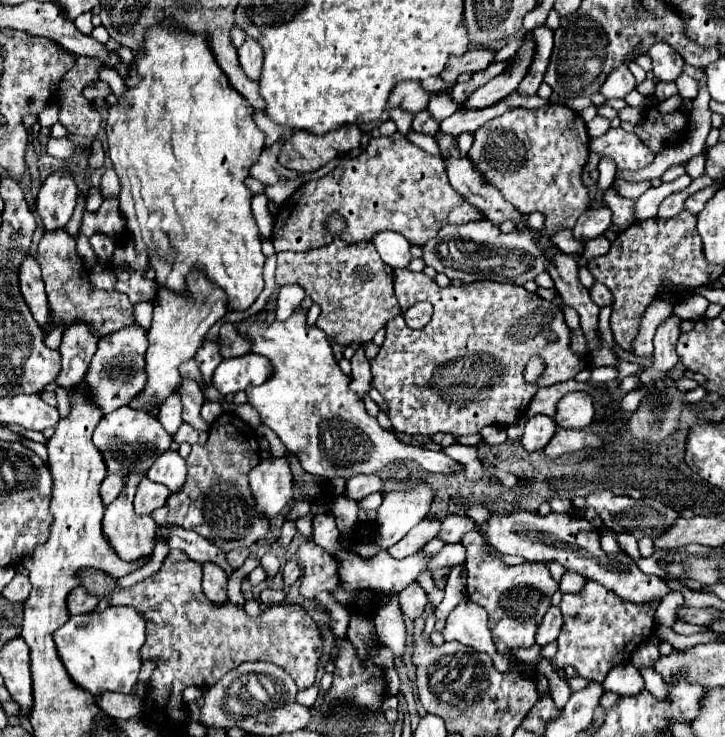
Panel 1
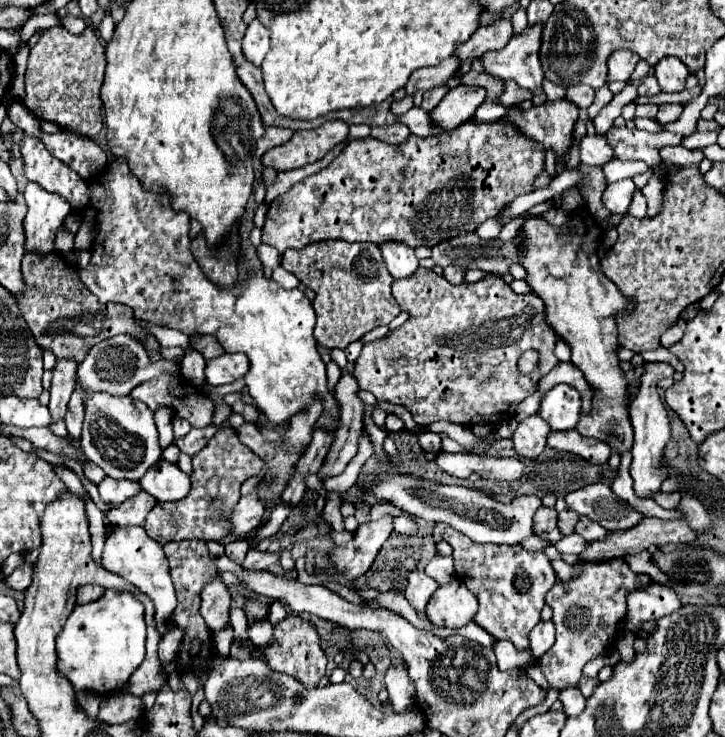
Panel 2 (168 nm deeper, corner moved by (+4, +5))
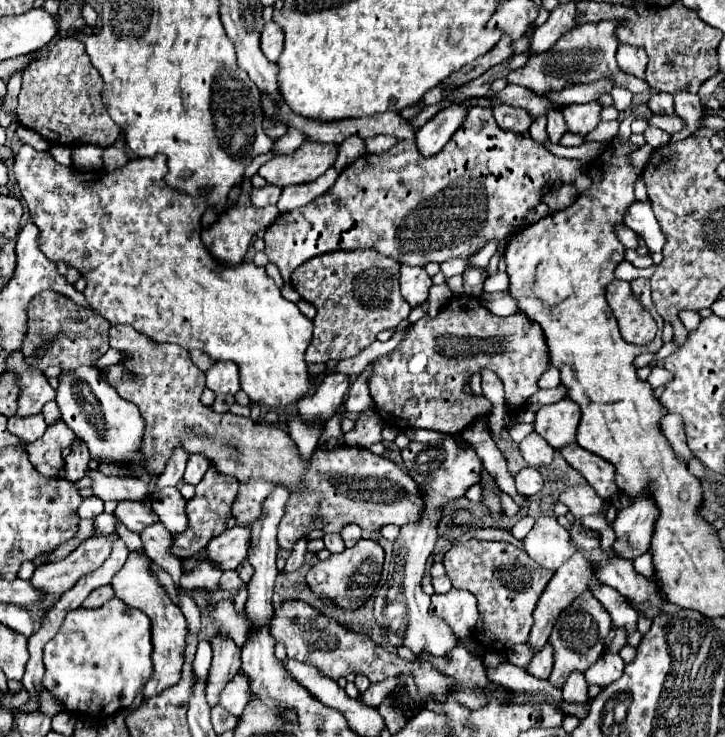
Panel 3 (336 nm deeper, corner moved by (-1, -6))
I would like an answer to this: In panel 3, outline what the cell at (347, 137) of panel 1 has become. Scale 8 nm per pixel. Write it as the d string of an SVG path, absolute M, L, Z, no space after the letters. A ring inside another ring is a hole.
M302 143L292 155L278 155L260 167L260 175L278 187L294 183L310 183L318 179L336 161L336 145L332 143Z

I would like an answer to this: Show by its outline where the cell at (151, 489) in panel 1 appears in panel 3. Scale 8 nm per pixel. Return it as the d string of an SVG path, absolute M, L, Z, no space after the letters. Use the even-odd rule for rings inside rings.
M92 537L86 543L78 545L66 559L38 567L34 571L30 583L36 589L44 589L46 593L62 595L70 587L74 587L74 583L82 575L92 573L108 559L110 545L112 545L112 539Z

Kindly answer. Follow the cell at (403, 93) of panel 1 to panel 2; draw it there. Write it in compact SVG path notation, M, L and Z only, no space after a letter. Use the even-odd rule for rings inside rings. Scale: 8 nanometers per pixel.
M447 58L447 60L443 60L441 64L437 64L433 68L421 68L419 72L413 72L413 76L409 78L409 84L405 86L405 90L407 90L407 94L413 94L417 90L427 92L431 88L443 86L453 76L453 72L457 68L459 68L459 62L455 58Z

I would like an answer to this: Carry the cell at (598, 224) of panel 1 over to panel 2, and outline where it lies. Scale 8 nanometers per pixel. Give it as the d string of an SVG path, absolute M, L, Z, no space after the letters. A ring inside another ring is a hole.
M627 178L627 180L619 180L619 182L609 184L605 188L601 200L609 212L621 214L621 212L627 212L631 198L633 198L633 192L635 192L635 184L631 178Z

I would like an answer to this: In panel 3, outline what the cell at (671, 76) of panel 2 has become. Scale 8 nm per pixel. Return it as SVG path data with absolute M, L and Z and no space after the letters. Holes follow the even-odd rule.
M678 91L674 95L674 109L676 115L684 121L684 129L671 135L670 142L675 143L690 137L694 131L702 129L702 119L704 119L704 107L700 103L700 97L688 91Z

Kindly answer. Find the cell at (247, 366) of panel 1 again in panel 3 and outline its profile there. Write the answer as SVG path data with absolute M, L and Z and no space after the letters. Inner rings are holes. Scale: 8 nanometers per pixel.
M216 361L214 367L206 373L206 387L214 393L238 393L240 391L240 373L236 363Z

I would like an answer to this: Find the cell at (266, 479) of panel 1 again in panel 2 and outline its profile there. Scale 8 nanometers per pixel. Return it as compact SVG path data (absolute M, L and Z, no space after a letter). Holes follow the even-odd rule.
M257 484L249 496L241 496L239 504L235 506L233 514L229 516L229 520L235 526L233 534L245 536L253 528L257 528L257 524L261 524L263 514L265 514L265 500L259 498L259 484Z

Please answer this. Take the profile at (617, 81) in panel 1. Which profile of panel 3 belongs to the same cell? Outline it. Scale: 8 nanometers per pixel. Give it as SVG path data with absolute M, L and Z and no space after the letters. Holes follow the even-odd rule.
M620 45L618 53L616 53L618 65L622 71L626 71L628 75L634 75L638 79L644 79L644 69L646 69L646 51L642 51L642 47L630 47L630 45Z

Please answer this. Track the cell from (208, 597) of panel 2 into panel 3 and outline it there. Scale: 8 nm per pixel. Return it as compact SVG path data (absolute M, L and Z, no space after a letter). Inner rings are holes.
M212 637L212 665L206 679L206 701L210 707L218 705L222 687L240 671L240 651L230 639Z

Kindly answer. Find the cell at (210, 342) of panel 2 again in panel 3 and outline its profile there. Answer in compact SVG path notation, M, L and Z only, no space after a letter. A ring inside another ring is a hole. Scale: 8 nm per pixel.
M190 351L190 359L192 359L192 363L194 363L200 371L204 371L204 373L214 365L214 361L208 359L208 355L202 353L202 351Z

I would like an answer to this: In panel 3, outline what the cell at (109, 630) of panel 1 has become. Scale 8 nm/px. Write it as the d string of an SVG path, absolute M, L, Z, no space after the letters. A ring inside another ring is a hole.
M110 599L98 609L70 611L50 643L44 647L44 689L70 713L102 720L132 705L136 691L152 675L150 619L146 613Z

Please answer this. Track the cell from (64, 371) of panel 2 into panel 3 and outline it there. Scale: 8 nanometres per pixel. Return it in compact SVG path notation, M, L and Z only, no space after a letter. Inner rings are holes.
M62 419L56 421L52 427L46 429L42 439L38 439L26 447L26 453L30 455L30 463L34 463L34 467L40 475L58 479L62 463L64 463L62 449L70 447L74 439L76 439L74 431L70 431L70 427L66 427L66 423L62 423Z

